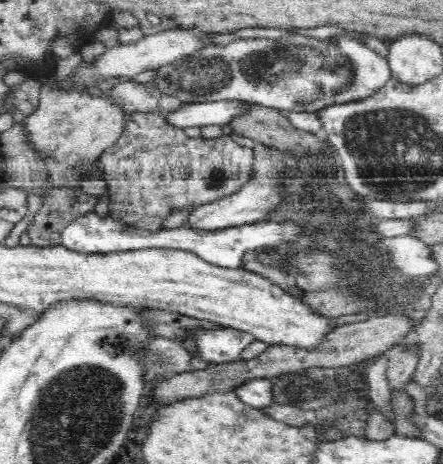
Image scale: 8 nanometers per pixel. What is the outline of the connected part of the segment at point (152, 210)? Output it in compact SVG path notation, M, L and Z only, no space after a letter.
M135 112L124 115L124 126L121 130L118 140L109 148L103 152L103 155L98 158L101 161L101 171L103 171L103 179L106 183L107 197L109 197L109 215L108 217L119 224L121 228L125 230L137 230L137 232L157 232L159 227L166 220L169 220L173 215L178 212L189 212L197 207L205 206L220 200L225 200L225 197L237 193L253 179L255 174L255 161L257 161L257 156L255 156L255 150L249 147L239 146L229 136L224 136L216 139L206 139L203 136L199 138L188 137L185 131L182 129L175 129L170 125L166 124L166 121L162 118L162 112L155 113L143 113Z

